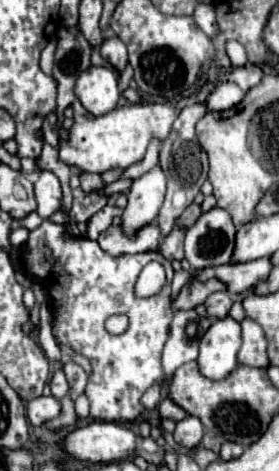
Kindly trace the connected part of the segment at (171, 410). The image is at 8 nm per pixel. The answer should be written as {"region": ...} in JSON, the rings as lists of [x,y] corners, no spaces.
{"region":[[[166,397],[160,403],[158,411],[160,411],[160,417],[168,417],[168,419],[174,419],[174,421],[182,421],[186,417],[186,411],[182,407],[178,407],[170,397]]]}

